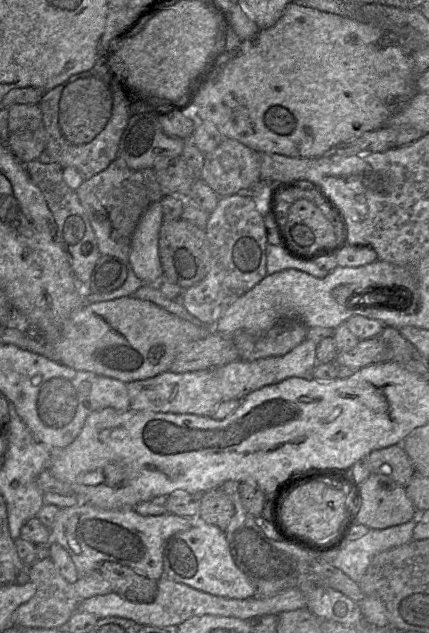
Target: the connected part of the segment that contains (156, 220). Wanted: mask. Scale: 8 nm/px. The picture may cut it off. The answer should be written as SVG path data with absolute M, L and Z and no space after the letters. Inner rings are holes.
M156 201L145 210L132 234L129 263L145 284L156 284L163 276L158 249L163 221L161 201Z

